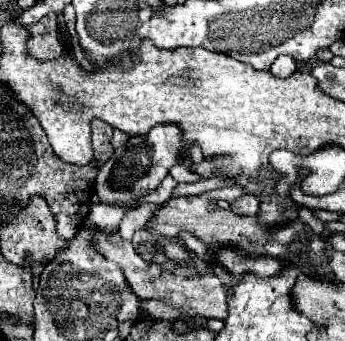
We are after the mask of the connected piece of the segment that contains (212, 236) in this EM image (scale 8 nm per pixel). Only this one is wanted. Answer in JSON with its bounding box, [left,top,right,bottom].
[150,189,312,255]

